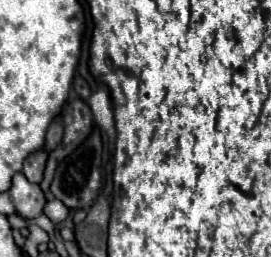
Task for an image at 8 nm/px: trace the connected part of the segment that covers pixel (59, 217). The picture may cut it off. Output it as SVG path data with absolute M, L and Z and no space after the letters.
M53 198L46 202L44 213L55 225L58 225L68 217L70 210L60 200Z

